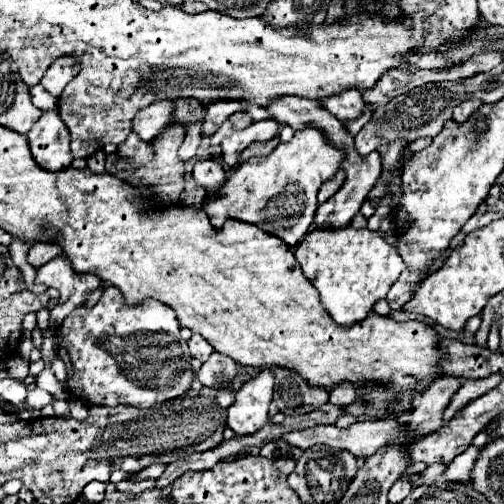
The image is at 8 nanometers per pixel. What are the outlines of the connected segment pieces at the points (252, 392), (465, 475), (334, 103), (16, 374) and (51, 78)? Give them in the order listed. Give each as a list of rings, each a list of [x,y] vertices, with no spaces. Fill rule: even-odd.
[[[263,368],[255,378],[239,388],[235,404],[231,404],[227,410],[227,426],[235,434],[253,434],[269,422],[273,384],[273,372],[269,368]]]
[[[469,446],[463,454],[459,454],[459,456],[447,466],[447,470],[441,474],[441,480],[445,480],[445,482],[469,484],[469,482],[471,482],[471,480],[469,480],[469,472],[473,470],[479,452],[481,452],[481,448]]]
[[[345,90],[345,94],[335,94],[333,98],[321,98],[319,102],[321,106],[325,106],[325,110],[329,110],[341,122],[357,118],[365,106],[361,98],[361,90]]]
[[[15,356],[15,358],[7,360],[7,370],[11,372],[11,378],[25,380],[27,374],[29,374],[29,364],[21,356]]]
[[[59,58],[55,60],[49,70],[45,72],[45,76],[41,78],[41,86],[51,92],[51,94],[61,94],[63,88],[67,86],[69,80],[73,80],[73,76],[77,74],[77,66],[75,60],[71,58]]]

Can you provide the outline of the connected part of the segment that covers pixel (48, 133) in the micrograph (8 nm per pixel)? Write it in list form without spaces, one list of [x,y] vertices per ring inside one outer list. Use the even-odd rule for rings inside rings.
[[[45,110],[43,116],[27,134],[35,162],[45,170],[63,170],[71,166],[69,130],[55,110]]]

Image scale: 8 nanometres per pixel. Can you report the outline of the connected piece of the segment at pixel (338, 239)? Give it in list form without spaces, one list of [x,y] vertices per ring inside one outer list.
[[[343,226],[337,230],[313,228],[293,250],[303,274],[321,294],[323,308],[341,326],[351,326],[363,320],[379,298],[385,298],[391,284],[405,270],[399,252],[379,234],[369,228]]]

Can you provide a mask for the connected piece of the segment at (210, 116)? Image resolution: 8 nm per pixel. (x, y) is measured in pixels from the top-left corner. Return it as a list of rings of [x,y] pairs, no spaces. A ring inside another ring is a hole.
[[[217,100],[205,106],[205,122],[203,122],[203,134],[213,134],[225,120],[229,114],[245,110],[249,106],[249,102],[245,100]]]

